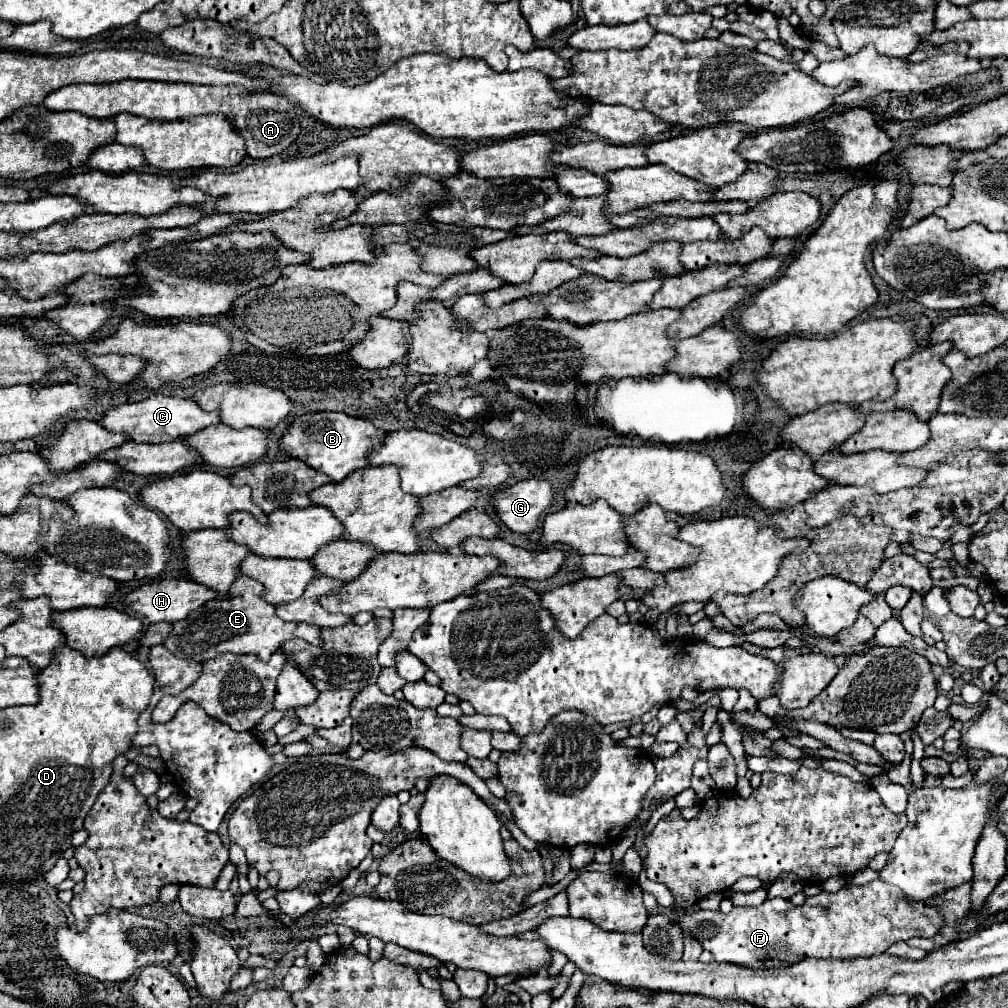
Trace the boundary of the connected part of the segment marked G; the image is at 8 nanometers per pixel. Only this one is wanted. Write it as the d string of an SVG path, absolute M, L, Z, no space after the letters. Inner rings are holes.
M522 480L492 496L498 518L514 532L532 534L538 530L540 518L550 510L554 490L548 480Z

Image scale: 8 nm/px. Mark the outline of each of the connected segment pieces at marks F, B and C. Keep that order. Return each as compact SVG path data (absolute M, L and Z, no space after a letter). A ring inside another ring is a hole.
M870 882L864 886L844 886L836 894L820 892L818 896L806 898L802 906L794 906L790 900L774 898L764 900L758 908L734 908L730 914L698 910L684 914L676 926L682 928L682 934L694 936L704 950L712 952L718 962L734 962L756 968L776 968L790 966L794 962L808 958L860 958L886 952L894 942L906 942L910 938L934 938L944 926L936 906L930 902L906 902L898 888L884 882Z
M312 412L298 416L282 438L282 450L286 454L330 476L332 482L340 482L354 470L370 466L368 456L372 454L372 450L378 450L380 444L382 440L378 436L378 430L374 428L374 424L370 424L370 420L354 418L344 412Z
M152 394L146 400L140 400L140 402L134 402L134 404L114 406L102 418L104 428L108 428L112 432L124 432L134 442L148 442L148 444L186 440L186 438L194 436L198 430L204 430L204 428L218 424L218 422L220 422L220 414L202 410L196 400L162 396L162 394ZM162 438L170 438L170 440L162 440Z

